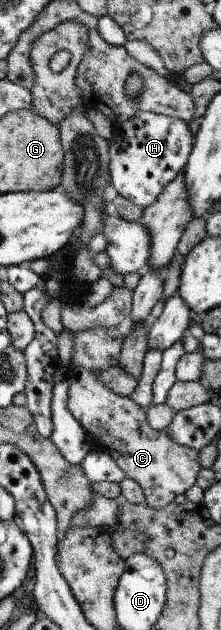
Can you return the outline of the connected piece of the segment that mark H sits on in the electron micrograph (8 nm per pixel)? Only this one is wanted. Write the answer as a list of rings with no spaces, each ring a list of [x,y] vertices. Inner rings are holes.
[[[139,112],[139,114],[133,114],[131,118],[116,125],[113,136],[108,142],[111,184],[123,198],[127,198],[129,202],[145,209],[147,206],[151,206],[159,198],[159,194],[163,193],[165,186],[169,182],[173,182],[173,178],[177,178],[177,174],[184,170],[189,154],[191,154],[194,138],[188,122],[184,120],[164,114]]]

